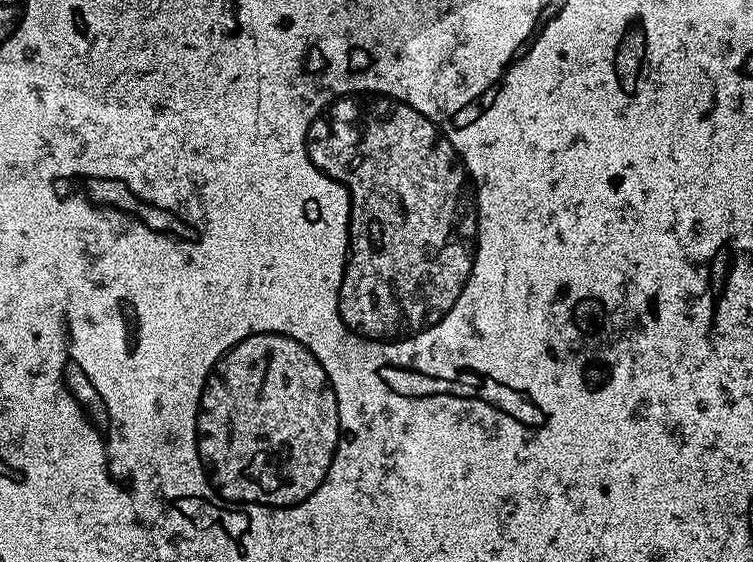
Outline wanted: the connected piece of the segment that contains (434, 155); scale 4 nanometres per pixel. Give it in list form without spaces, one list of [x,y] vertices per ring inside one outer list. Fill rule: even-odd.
[[[353,94],[332,101],[306,129],[306,143],[308,157],[317,170],[338,181],[352,197],[350,251],[340,287],[344,325],[359,336],[384,342],[384,332],[380,332],[384,324],[421,324],[423,328],[437,324],[444,317],[440,313],[440,284],[448,276],[440,276],[440,256],[436,256],[436,268],[432,268],[432,260],[424,260],[424,252],[444,248],[440,224],[476,224],[474,188],[452,143],[409,104],[375,94]],[[428,288],[436,288],[436,296],[424,296]],[[428,308],[436,308],[436,312],[428,316]]]

